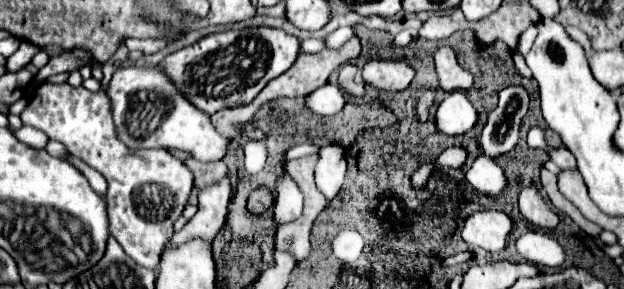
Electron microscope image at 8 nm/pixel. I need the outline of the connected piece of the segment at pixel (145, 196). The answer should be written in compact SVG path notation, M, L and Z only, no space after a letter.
M66 82L40 84L22 120L26 126L34 126L48 138L62 142L70 154L90 164L106 178L112 236L136 264L156 268L166 242L174 234L174 222L180 218L194 186L194 174L186 164L166 150L150 148L132 152L122 144L112 120L112 102L106 84L102 84L98 92L88 92L84 86L72 88Z

